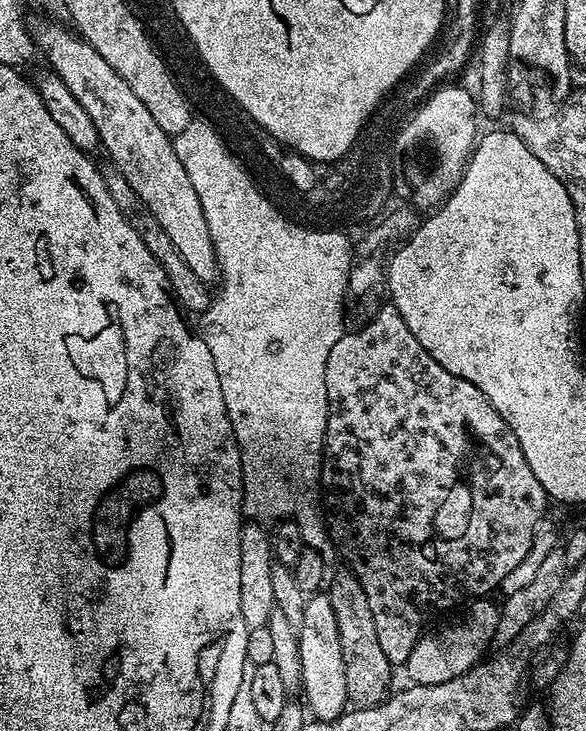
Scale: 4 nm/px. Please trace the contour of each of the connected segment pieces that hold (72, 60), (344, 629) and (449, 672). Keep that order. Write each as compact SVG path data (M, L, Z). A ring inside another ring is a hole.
M40 18L34 24L34 39L37 49L49 60L51 71L56 72L70 86L70 94L82 102L82 110L90 114L94 126L100 135L103 151L112 155L115 167L130 182L137 201L148 207L151 219L162 230L166 230L166 238L174 242L174 250L194 270L194 274L204 284L215 285L221 279L220 264L216 261L214 242L210 238L210 226L206 226L206 214L202 214L202 202L194 190L194 182L190 182L190 174L186 174L186 166L178 162L178 154L172 145L173 137L158 126L152 114L138 98L137 94L94 50L87 44L83 36L71 27L63 28L55 24L55 19Z
M351 570L331 573L326 584L330 606L334 606L334 619L338 621L338 638L342 642L342 663L346 665L346 690L349 701L361 708L374 708L383 704L389 695L388 683L392 680L394 666L382 651L378 642L378 630L374 630L374 614L370 602L366 602L366 590Z
M488 598L473 599L471 603L469 603L472 605L470 605L469 608L466 609L465 612L462 613L461 616L453 622L453 624L448 624L445 626L445 628L438 629L437 632L431 632L431 630L425 631L423 635L421 635L419 642L417 642L417 644L414 646L414 650L410 650L410 658L408 659L408 663L406 665L406 671L408 671L408 676L410 678L409 681L411 681L412 684L441 684L442 682L450 682L450 678L458 678L464 672L470 671L475 664L481 663L482 657L485 655L485 653L483 654L483 652L487 650L488 643L490 645L493 643L494 637L496 635L498 608L495 603L492 605L490 601L491 599Z

